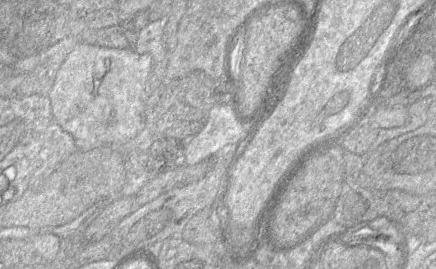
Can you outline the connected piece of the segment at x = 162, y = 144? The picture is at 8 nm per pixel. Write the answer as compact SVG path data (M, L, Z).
M193 137L155 138L148 151L149 179L185 163L185 149Z

